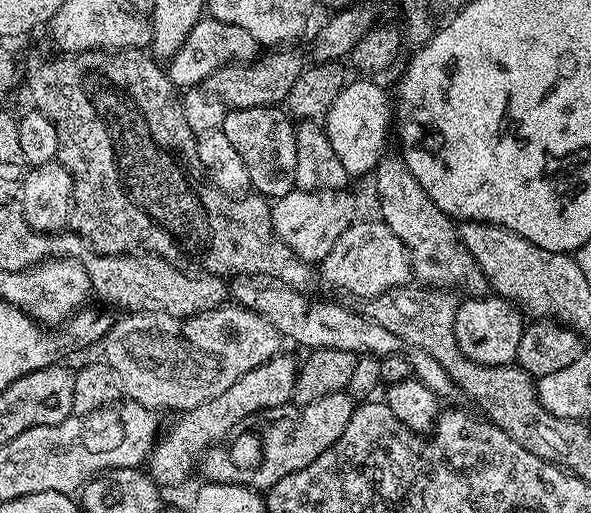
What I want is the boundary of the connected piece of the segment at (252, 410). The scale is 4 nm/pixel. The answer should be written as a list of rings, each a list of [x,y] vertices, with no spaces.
[[[277,353],[274,357],[262,361],[262,365],[250,369],[250,373],[242,373],[242,377],[238,377],[238,381],[234,381],[234,385],[230,385],[226,393],[218,393],[218,397],[202,401],[202,405],[183,412],[177,418],[180,420],[157,438],[152,454],[146,460],[146,470],[152,476],[152,480],[164,489],[186,482],[188,474],[194,471],[204,452],[223,444],[230,433],[248,422],[251,415],[275,407],[289,406],[294,393],[298,359],[284,354]]]

